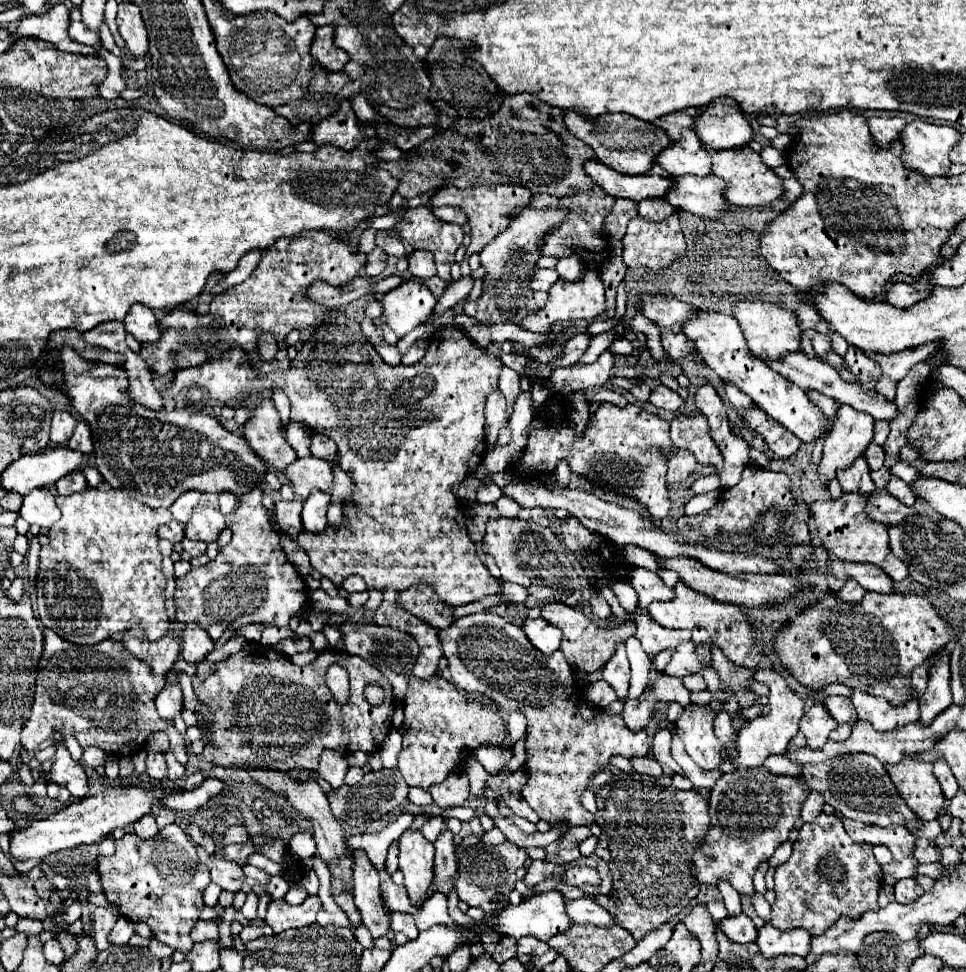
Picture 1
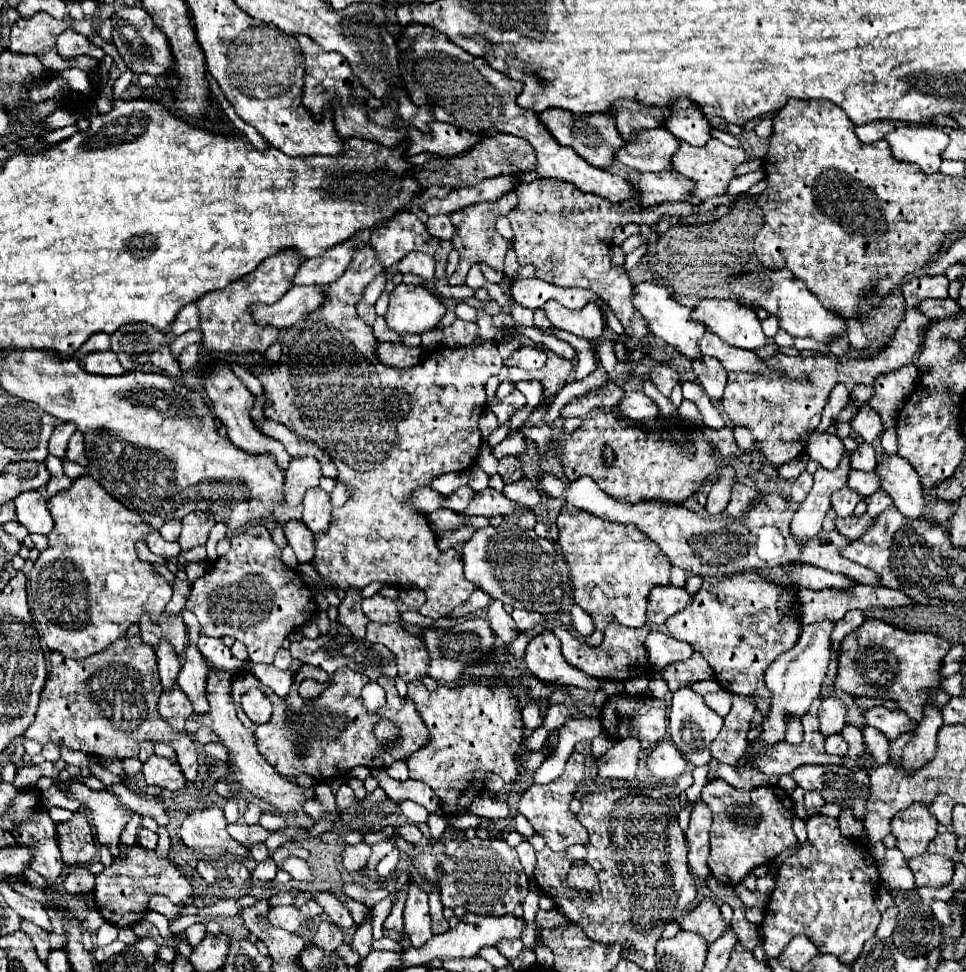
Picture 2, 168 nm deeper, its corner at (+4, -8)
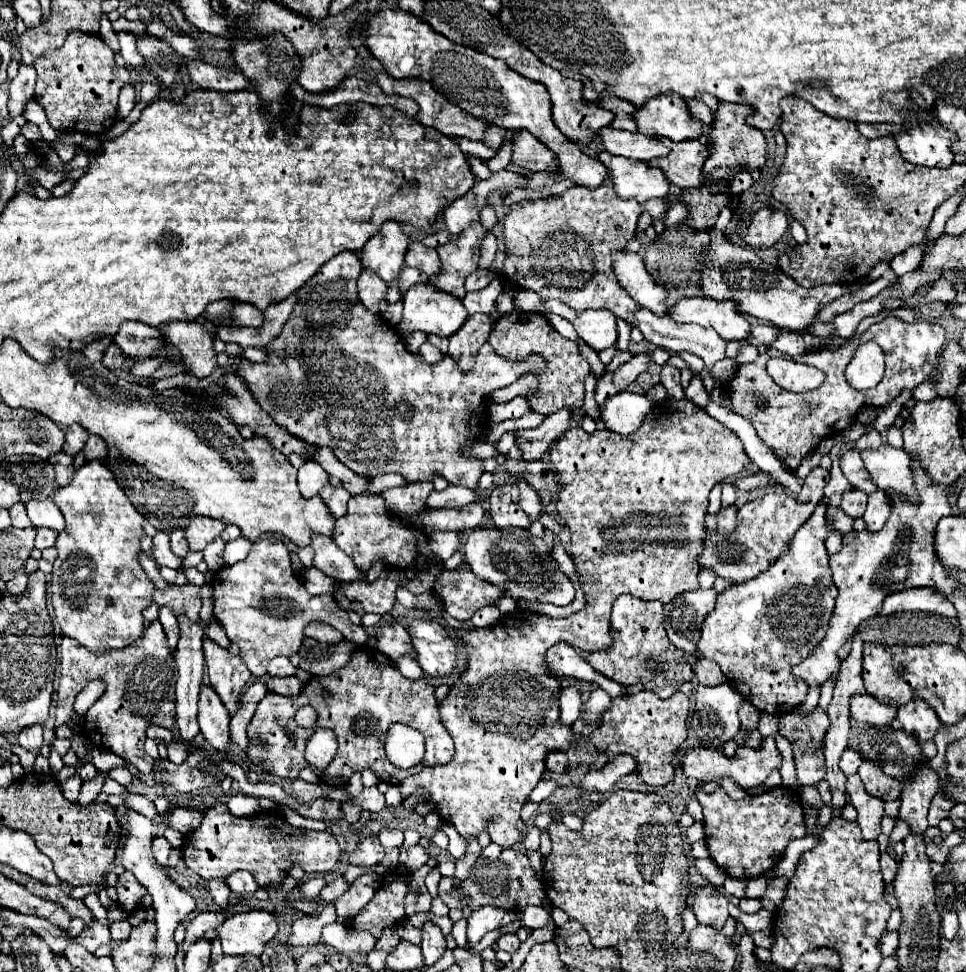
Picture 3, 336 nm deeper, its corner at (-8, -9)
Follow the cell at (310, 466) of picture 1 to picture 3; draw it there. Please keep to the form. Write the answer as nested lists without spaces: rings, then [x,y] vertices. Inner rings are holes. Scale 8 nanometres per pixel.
[[[305,461],[299,469],[299,491],[303,499],[319,495],[319,491],[329,485],[329,473],[315,461]]]

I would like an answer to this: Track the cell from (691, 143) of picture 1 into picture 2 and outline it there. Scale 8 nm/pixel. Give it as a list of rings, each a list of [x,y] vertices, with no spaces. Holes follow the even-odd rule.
[[[665,128],[639,130],[633,140],[615,150],[615,160],[637,172],[671,170],[671,156],[677,152],[679,140]]]

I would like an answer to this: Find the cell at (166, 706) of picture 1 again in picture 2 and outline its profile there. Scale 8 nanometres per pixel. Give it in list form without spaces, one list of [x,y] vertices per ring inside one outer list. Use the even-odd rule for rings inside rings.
[[[159,642],[157,646],[157,662],[159,662],[159,676],[161,676],[161,684],[163,688],[173,688],[175,686],[175,678],[181,670],[181,662],[179,656],[175,654],[175,650],[171,650],[169,642]]]

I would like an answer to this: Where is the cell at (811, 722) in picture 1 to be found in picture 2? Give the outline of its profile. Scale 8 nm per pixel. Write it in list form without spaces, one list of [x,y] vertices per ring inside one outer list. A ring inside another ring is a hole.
[[[829,696],[821,702],[819,722],[821,722],[821,734],[823,736],[839,734],[843,730],[843,726],[847,724],[845,718],[847,718],[847,706],[839,698]]]

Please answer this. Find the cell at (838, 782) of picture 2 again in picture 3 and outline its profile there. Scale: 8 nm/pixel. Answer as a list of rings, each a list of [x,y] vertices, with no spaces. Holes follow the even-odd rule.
[[[819,707],[805,719],[793,709],[781,715],[779,733],[791,739],[793,733],[793,753],[797,769],[797,785],[817,785],[825,779],[825,765],[821,763],[821,751],[815,751],[815,741],[821,741],[829,727],[829,717]]]

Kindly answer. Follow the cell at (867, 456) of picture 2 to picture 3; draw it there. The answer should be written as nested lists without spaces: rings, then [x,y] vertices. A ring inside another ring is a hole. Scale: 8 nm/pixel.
[[[867,427],[867,433],[855,443],[855,447],[857,447],[857,449],[865,449],[865,447],[869,447],[869,449],[879,449],[879,447],[881,447],[881,435],[875,433],[871,427]]]

